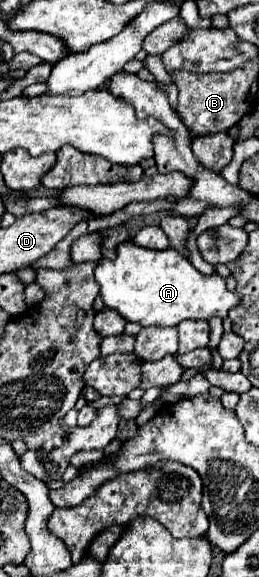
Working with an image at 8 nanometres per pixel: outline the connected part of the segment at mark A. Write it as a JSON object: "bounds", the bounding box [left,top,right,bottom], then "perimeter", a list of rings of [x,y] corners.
{"bounds":[94,240,240,326],"perimeter":[[[126,240],[118,244],[116,258],[100,258],[94,268],[100,298],[106,308],[114,308],[126,322],[148,326],[176,326],[186,318],[210,320],[212,316],[226,318],[228,310],[240,302],[236,292],[226,288],[224,278],[218,274],[206,276],[198,272],[188,258],[174,248],[150,250]]]}

